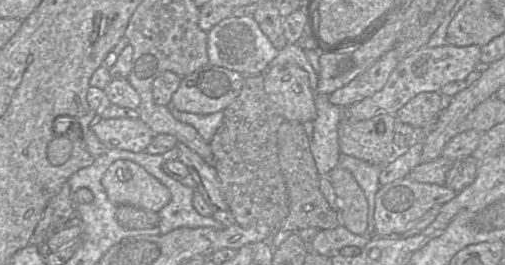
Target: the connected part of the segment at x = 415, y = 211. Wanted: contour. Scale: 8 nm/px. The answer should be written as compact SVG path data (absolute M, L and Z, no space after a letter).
M404 177L381 186L375 195L374 235L376 237L400 236L435 205L443 205L457 192L446 185L421 183Z

